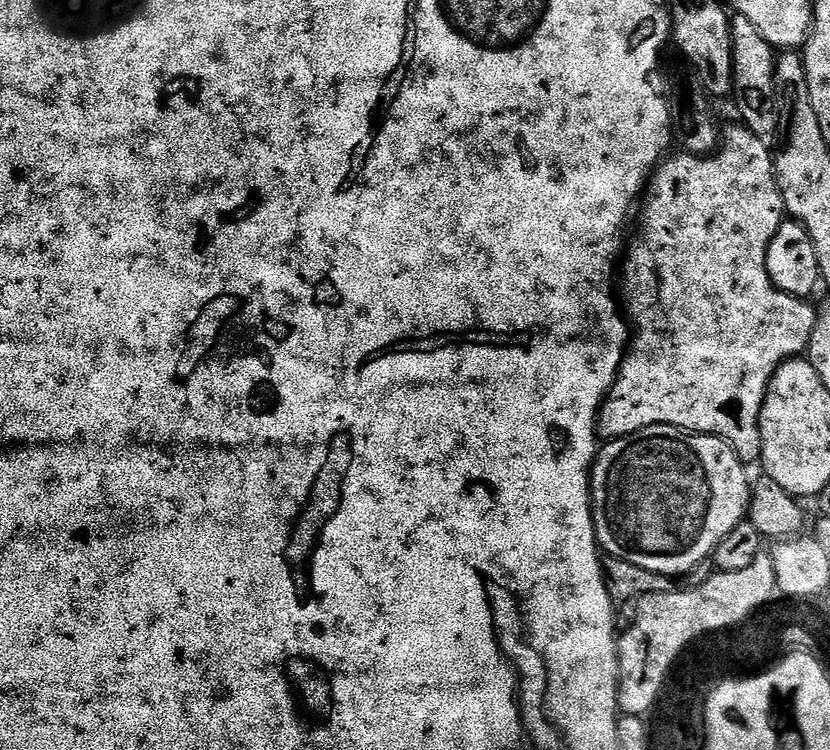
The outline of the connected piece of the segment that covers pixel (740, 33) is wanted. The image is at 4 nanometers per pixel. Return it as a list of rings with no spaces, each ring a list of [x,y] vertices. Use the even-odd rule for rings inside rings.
[[[733,15],[732,25],[732,90],[736,108],[742,115],[748,116],[756,108],[756,116],[746,120],[746,127],[762,143],[771,145],[774,140],[774,112],[776,91],[774,90],[774,70],[777,53],[770,42],[758,34],[758,29],[746,18]],[[772,128],[772,132],[771,132]]]

